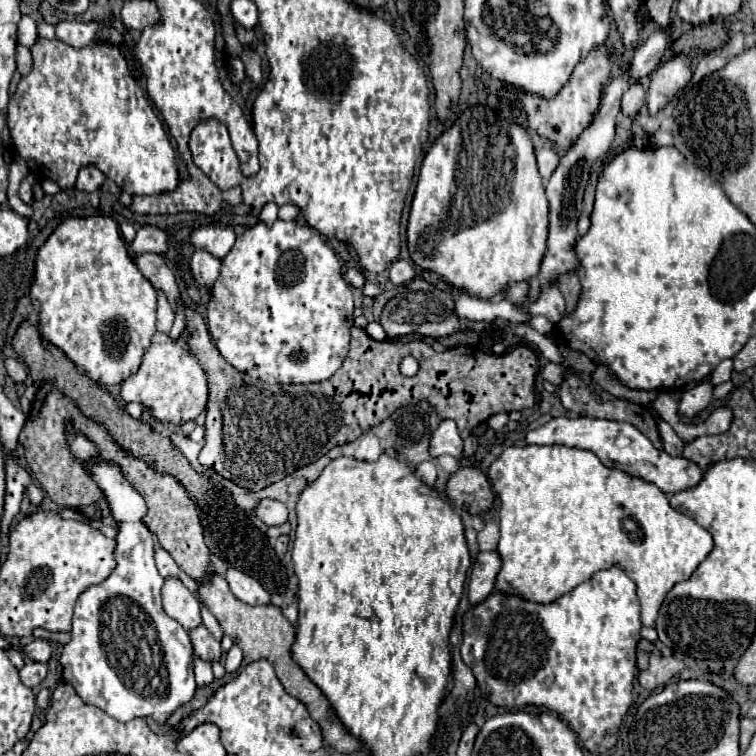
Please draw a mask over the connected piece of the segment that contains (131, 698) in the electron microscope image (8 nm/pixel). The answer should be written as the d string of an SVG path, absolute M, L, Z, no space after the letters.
M93 462L89 464L89 470L93 474L93 480L99 484L99 488L103 490L105 494L105 500L109 502L111 506L111 512L113 512L113 518L119 522L119 532L117 532L117 568L111 572L111 576L103 582L103 584L97 584L95 588L89 588L87 592L83 592L75 604L75 614L73 614L73 630L71 630L71 642L67 642L63 646L63 652L61 652L61 666L63 666L63 680L67 684L71 684L75 688L75 692L79 694L79 698L85 702L85 704L91 704L91 706L97 706L101 710L105 710L109 716L113 716L115 720L119 722L129 722L133 718L155 718L157 722L165 722L167 716L177 710L181 704L189 702L197 690L197 684L195 684L195 676L193 676L193 668L191 668L191 660L193 660L193 646L191 646L191 640L189 640L189 634L187 630L173 618L169 618L161 606L161 586L163 586L163 578L159 576L157 568L155 568L155 560L153 560L153 534L145 528L145 524L141 522L141 518L145 516L147 512L147 506L143 504L143 498L139 496L139 492L135 492L135 488L131 488L131 484L127 484L127 480L123 478L121 470L113 464L105 464L105 462Z

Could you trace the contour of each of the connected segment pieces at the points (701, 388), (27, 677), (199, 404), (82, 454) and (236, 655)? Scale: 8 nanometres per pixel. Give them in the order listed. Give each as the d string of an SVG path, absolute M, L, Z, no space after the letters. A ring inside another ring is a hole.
M701 382L695 388L685 390L679 398L677 412L681 416L687 416L687 418L697 418L711 402L711 392L713 392L713 388L709 382Z
M27 660L27 662L25 662L25 666L19 670L19 676L21 676L21 682L23 682L27 688L37 690L37 688L39 688L39 684L45 680L47 672L49 672L47 664Z
M183 328L179 338L173 340L169 334L155 332L151 336L149 348L145 350L145 356L141 360L141 366L135 374L131 374L127 380L123 380L119 390L119 400L123 404L127 402L139 402L143 404L151 418L169 424L169 426L183 426L191 420L197 420L201 412L207 408L207 378L205 372L197 360L197 356L189 348L189 330Z
M69 434L69 446L71 446L71 452L81 458L81 460L97 460L97 448L93 442L89 442L85 436L79 436L79 434Z
M235 644L235 646L227 652L227 656L225 656L225 668L227 668L227 672L235 672L235 670L239 668L239 664L241 664L241 658L243 658L241 648Z

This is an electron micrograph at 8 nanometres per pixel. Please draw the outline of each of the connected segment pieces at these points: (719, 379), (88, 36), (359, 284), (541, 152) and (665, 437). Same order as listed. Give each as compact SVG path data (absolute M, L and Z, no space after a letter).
M723 360L723 364L719 364L719 368L715 368L715 372L711 374L711 384L719 386L723 382L727 382L731 378L731 370L733 370L733 360Z
M61 22L55 26L55 34L61 42L81 50L85 46L91 46L95 42L95 34L101 25L97 22L89 22L89 24L81 24L81 22Z
M351 268L351 270L347 270L347 274L345 274L345 280L351 284L351 286L355 286L355 288L363 288L365 286L365 274L361 272L361 270L355 270L355 268Z
M543 146L537 150L537 164L543 180L547 180L555 172L555 168L559 166L559 158L561 156L553 146Z
M659 420L659 434L661 434L661 440L663 440L663 450L669 456L675 456L675 454L683 452L681 438L675 434L675 430L665 420Z

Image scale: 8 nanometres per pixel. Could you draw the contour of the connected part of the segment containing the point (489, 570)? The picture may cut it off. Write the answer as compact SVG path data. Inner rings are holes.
M481 552L479 554L479 558L473 566L471 578L469 578L469 602L471 602L471 606L481 604L493 592L495 578L497 578L499 570L501 570L501 560L499 560L497 552Z

